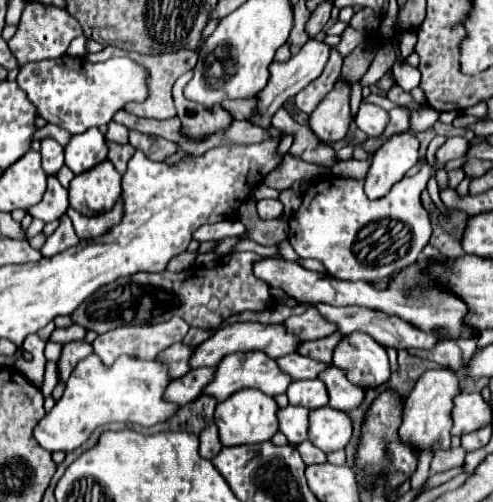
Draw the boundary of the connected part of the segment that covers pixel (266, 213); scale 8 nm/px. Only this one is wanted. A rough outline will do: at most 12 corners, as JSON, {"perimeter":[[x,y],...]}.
{"perimeter":[[262,199],[256,205],[260,219],[276,219],[282,213],[278,199]]}

